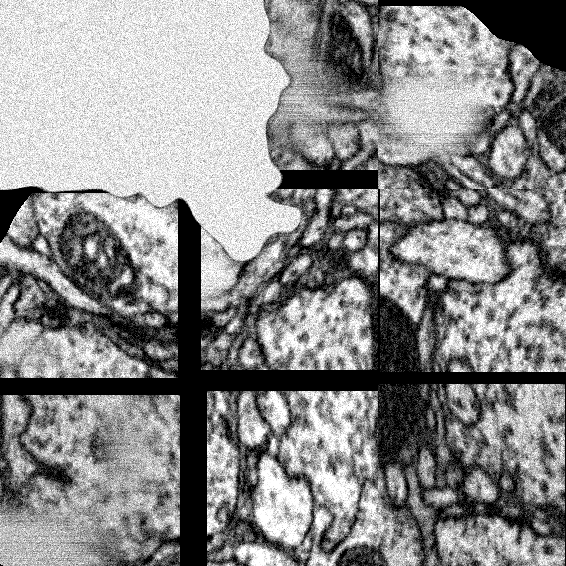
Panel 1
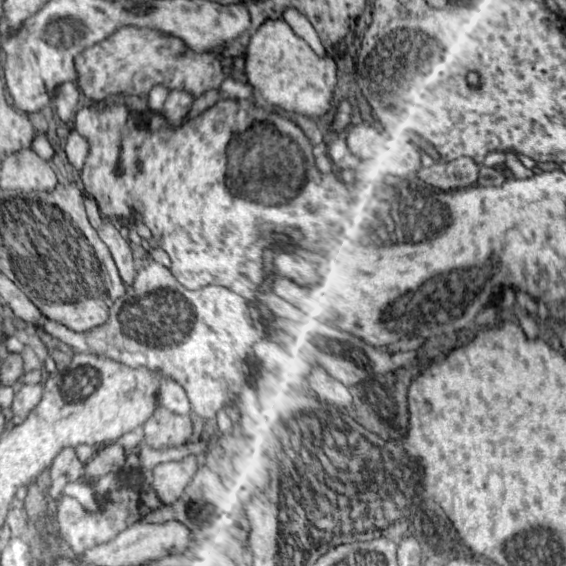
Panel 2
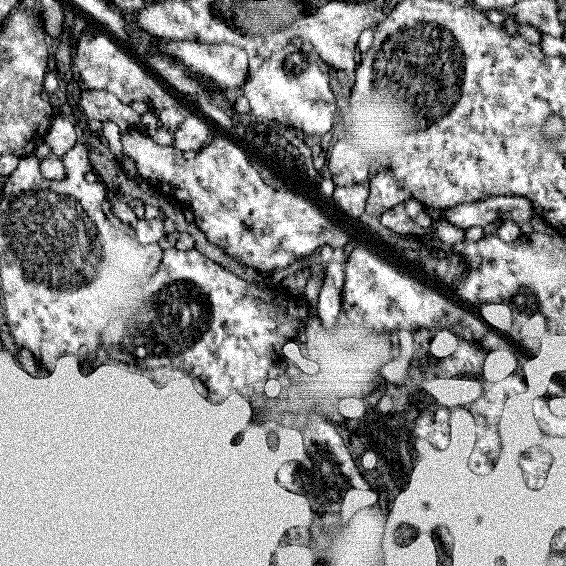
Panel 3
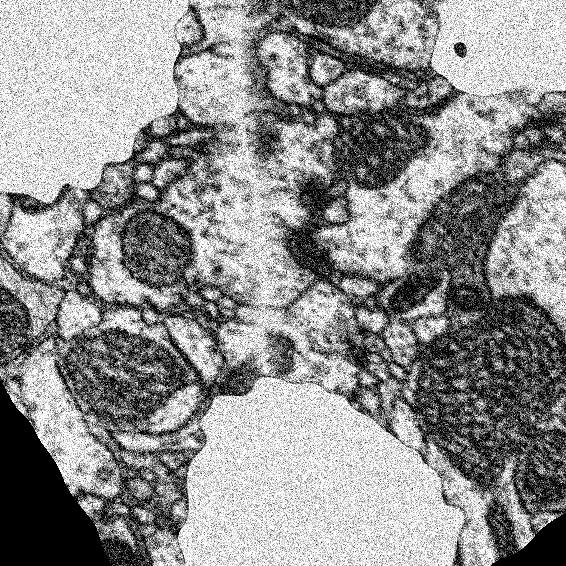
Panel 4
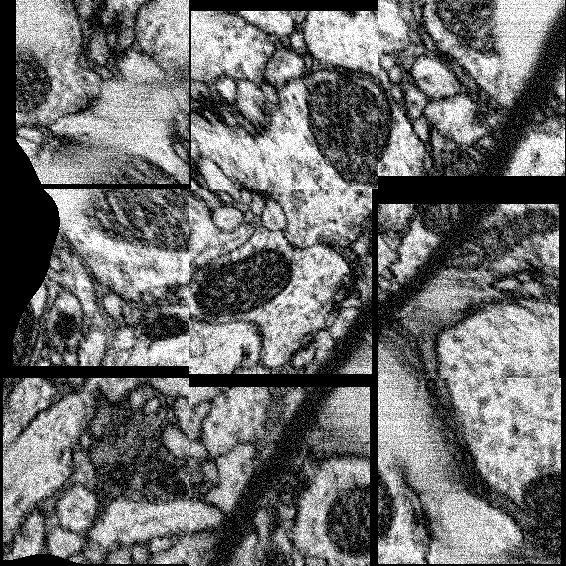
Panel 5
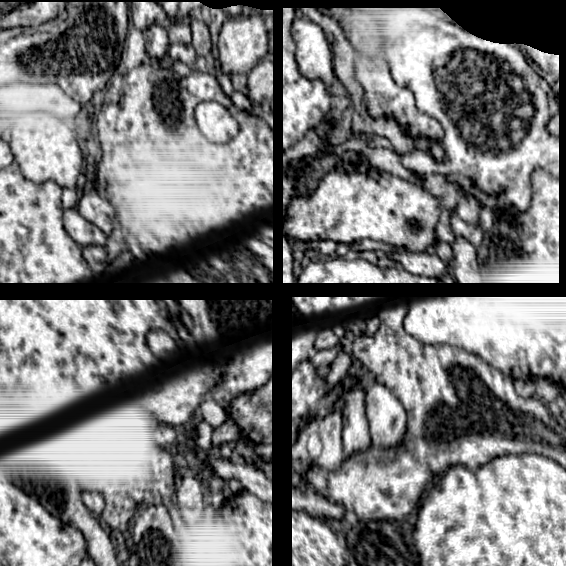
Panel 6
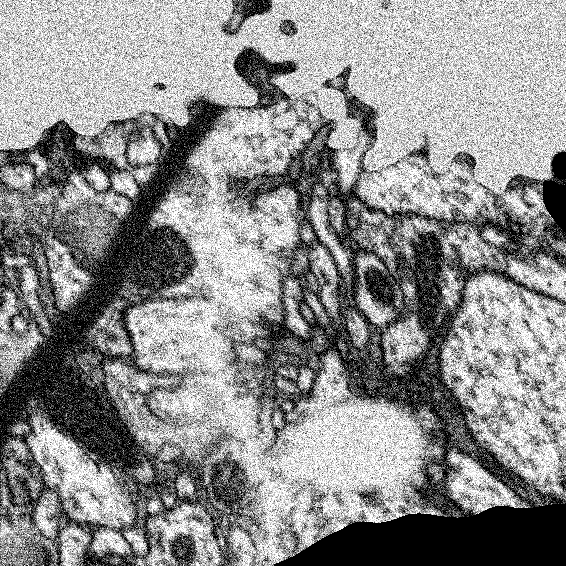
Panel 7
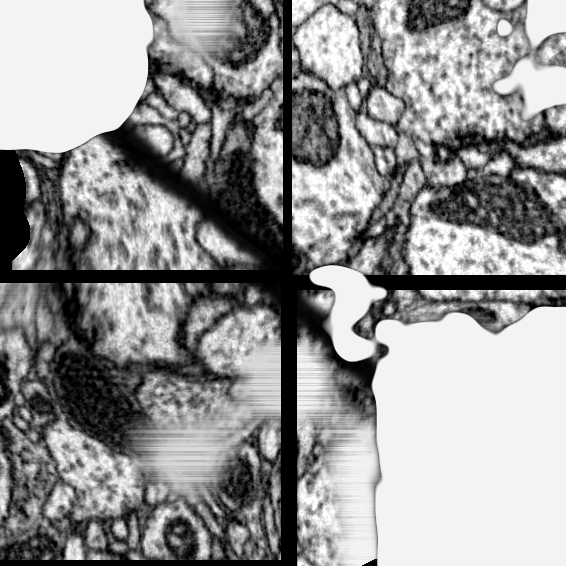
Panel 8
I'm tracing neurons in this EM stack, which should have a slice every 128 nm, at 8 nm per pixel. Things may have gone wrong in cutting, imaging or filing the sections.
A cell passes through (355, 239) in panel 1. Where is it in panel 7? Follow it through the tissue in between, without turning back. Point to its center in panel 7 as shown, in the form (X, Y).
(324, 268)

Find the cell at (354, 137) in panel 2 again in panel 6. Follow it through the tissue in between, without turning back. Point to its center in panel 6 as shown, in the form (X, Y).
(96, 209)

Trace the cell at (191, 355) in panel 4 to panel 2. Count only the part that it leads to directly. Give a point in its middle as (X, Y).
(123, 257)

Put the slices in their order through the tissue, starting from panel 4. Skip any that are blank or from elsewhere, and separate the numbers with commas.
4, 2, 5, 3, 7, 8, 6, 1

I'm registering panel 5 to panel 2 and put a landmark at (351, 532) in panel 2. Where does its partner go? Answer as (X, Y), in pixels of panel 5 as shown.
(352, 457)

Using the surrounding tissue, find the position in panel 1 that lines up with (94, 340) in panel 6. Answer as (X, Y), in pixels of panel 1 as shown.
(519, 417)

